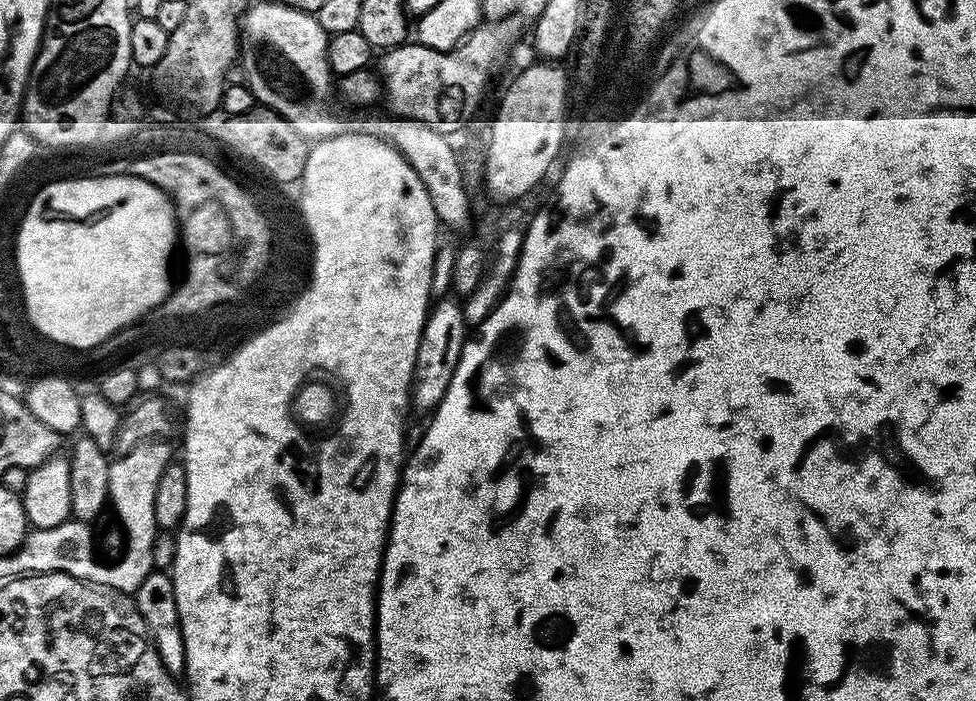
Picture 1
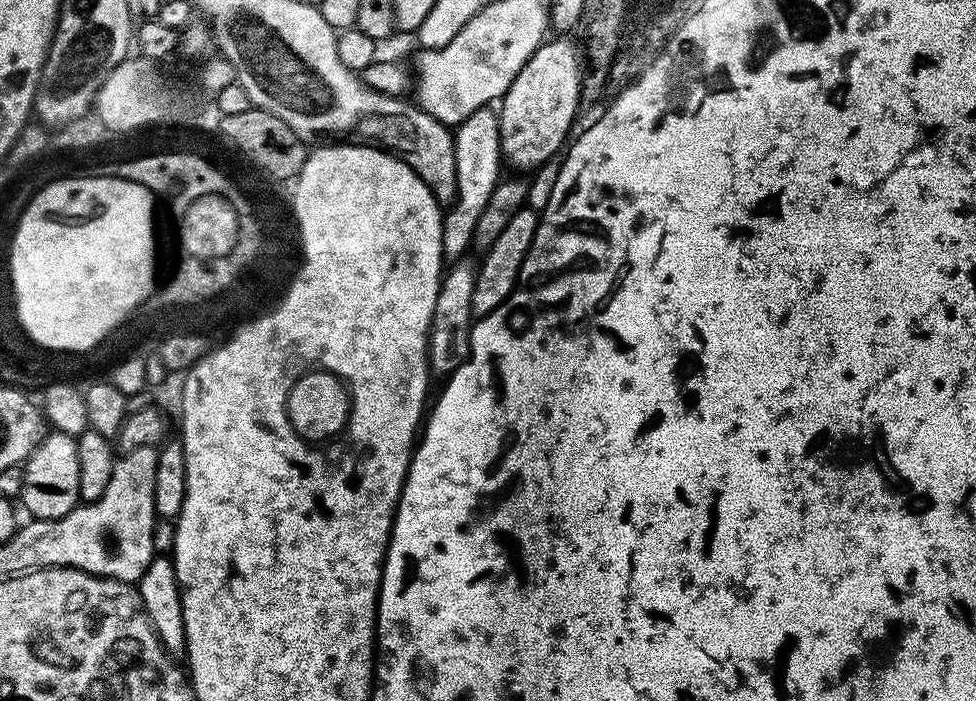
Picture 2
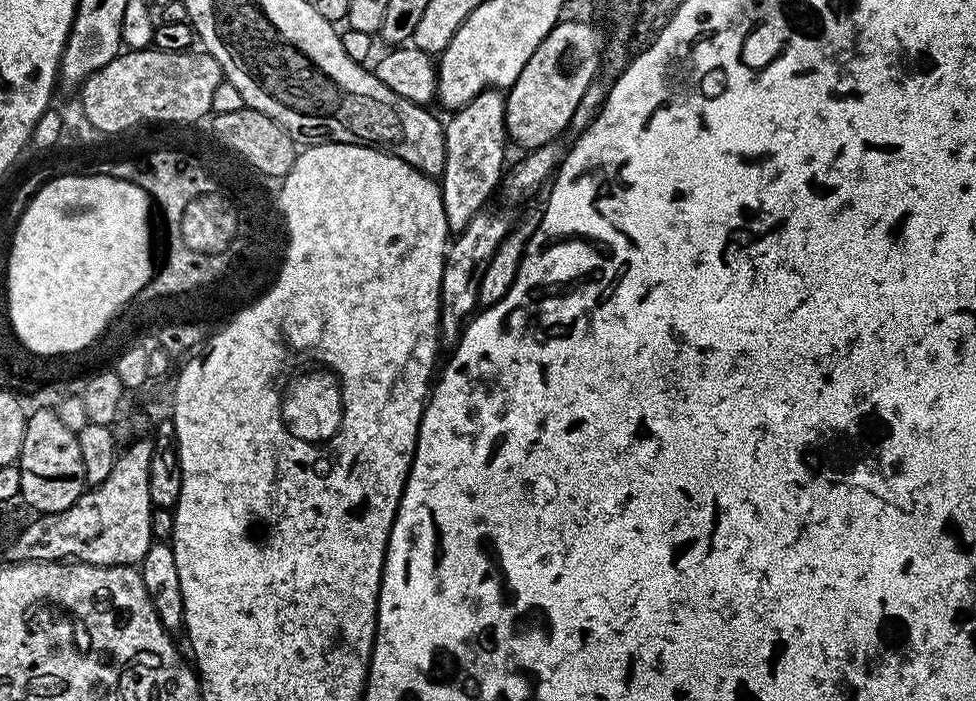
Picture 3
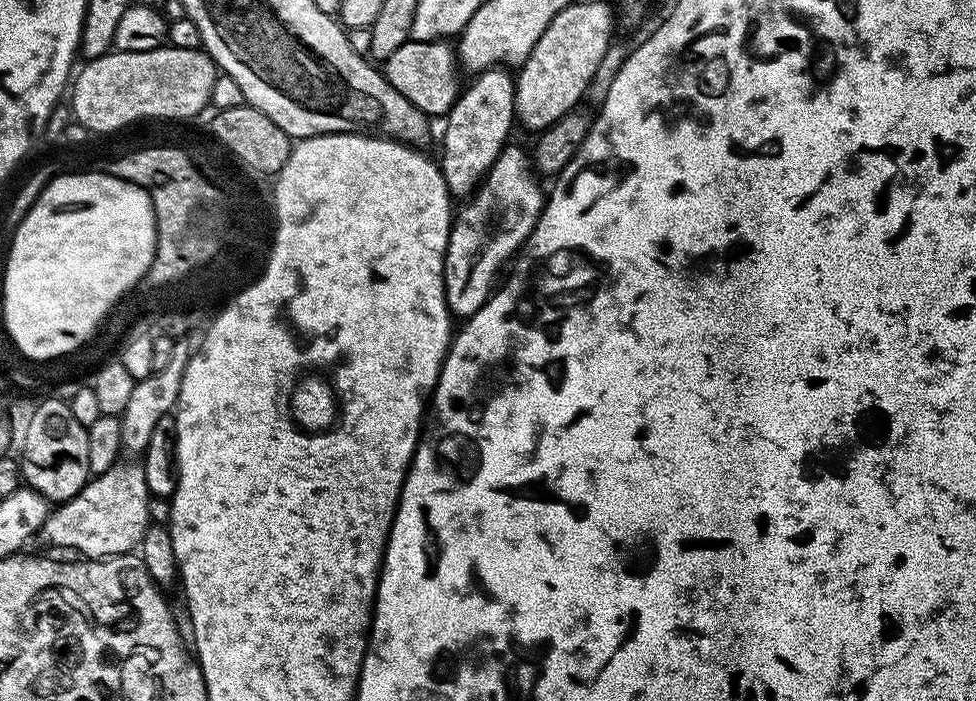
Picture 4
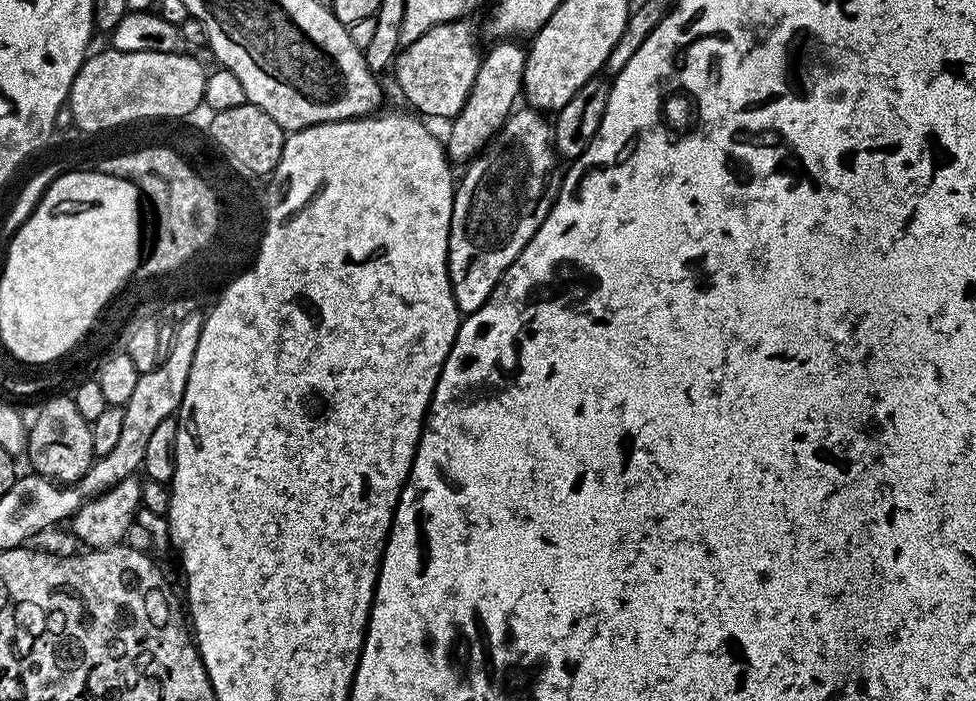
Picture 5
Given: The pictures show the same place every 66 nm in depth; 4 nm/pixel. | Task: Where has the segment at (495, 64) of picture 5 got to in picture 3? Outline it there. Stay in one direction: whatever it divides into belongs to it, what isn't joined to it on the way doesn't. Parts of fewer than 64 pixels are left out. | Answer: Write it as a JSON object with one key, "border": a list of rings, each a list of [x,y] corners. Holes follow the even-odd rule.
{"border":[[[487,88],[482,94],[470,98],[466,106],[455,109],[444,124],[446,166],[438,183],[449,233],[459,234],[479,212],[485,211],[487,204],[484,203],[500,187],[500,177],[506,171],[504,144],[509,143],[504,125],[505,99],[503,91]]]}

